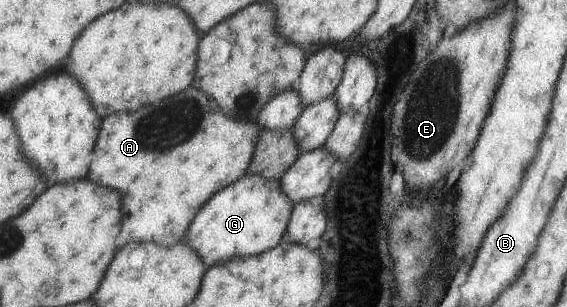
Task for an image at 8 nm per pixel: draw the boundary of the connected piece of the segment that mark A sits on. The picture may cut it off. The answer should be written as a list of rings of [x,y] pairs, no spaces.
[[[195,86],[155,104],[141,106],[135,112],[113,112],[107,118],[103,117],[85,179],[121,194],[123,224],[115,238],[115,249],[127,242],[152,242],[166,247],[183,240],[191,219],[205,201],[245,174],[258,130],[255,121],[229,118],[217,108],[217,104],[213,104],[213,100],[207,100],[203,92],[197,92]]]

